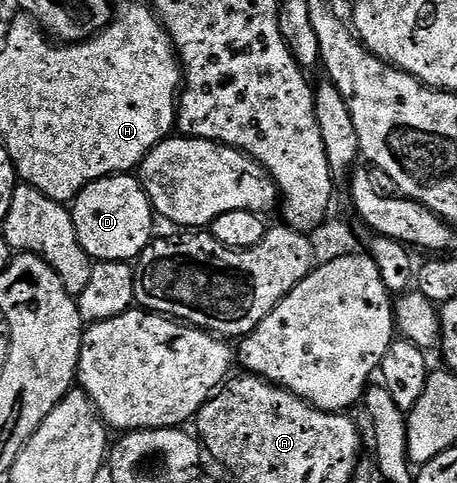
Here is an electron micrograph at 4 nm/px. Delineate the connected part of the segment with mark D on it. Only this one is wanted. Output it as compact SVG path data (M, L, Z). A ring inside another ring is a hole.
M132 173L113 174L110 178L100 178L87 184L73 199L71 213L75 232L79 236L79 244L83 244L83 252L97 262L128 262L141 257L141 253L149 247L155 237L153 231L153 218L155 211L145 189L141 187L140 177Z

